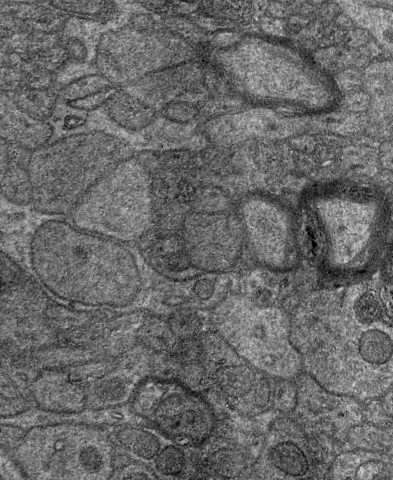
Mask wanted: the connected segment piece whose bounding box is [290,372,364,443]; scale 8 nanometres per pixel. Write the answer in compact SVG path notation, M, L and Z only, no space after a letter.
M301 372L295 378L294 383L297 390L296 406L290 416L308 438L315 438L318 434L324 433L336 443L346 443L349 430L364 422L361 403L353 397L326 391L307 373Z

